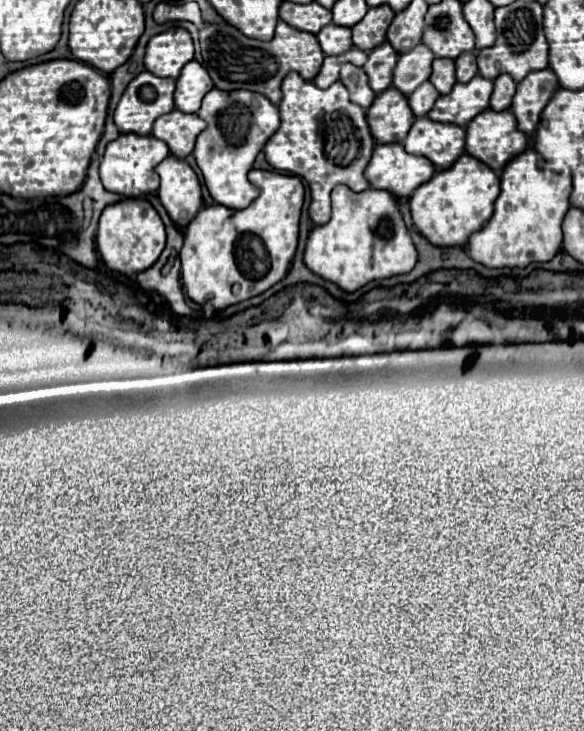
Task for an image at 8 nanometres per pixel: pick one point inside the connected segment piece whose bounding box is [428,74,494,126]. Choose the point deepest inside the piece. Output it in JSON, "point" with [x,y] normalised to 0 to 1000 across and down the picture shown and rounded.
{"point":[798,137]}

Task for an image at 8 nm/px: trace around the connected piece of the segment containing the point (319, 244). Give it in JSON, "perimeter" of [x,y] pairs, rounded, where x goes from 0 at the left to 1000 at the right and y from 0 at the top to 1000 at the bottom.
{"perimeter":[[[589,252],[568,260],[565,304],[534,312],[521,342],[521,361],[589,399],[610,399],[634,383],[695,375],[712,364],[712,356],[716,345],[688,301],[678,271],[664,260],[630,257],[623,263],[603,263]]]}

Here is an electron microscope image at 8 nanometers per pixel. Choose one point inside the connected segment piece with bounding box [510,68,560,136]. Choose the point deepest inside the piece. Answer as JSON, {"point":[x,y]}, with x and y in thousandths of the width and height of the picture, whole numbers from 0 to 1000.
{"point":[913,127]}

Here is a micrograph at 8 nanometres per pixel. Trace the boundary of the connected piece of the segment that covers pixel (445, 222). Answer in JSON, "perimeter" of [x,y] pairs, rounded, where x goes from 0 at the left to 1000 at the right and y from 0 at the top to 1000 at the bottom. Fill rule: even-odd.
{"perimeter":[[[791,211],[771,230],[750,233],[736,249],[726,249],[705,265],[702,290],[709,309],[743,337],[795,337],[805,320],[839,301],[853,265],[853,241],[829,222],[818,222],[818,216]]]}

